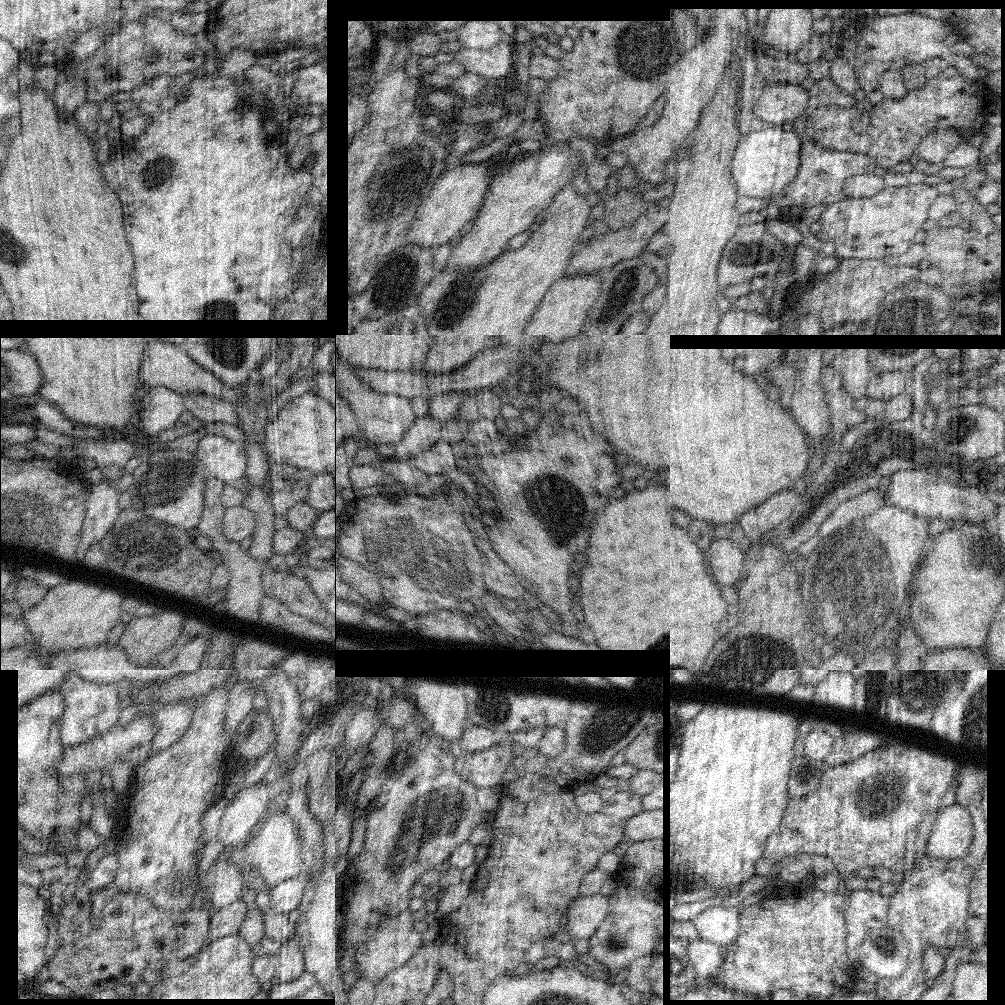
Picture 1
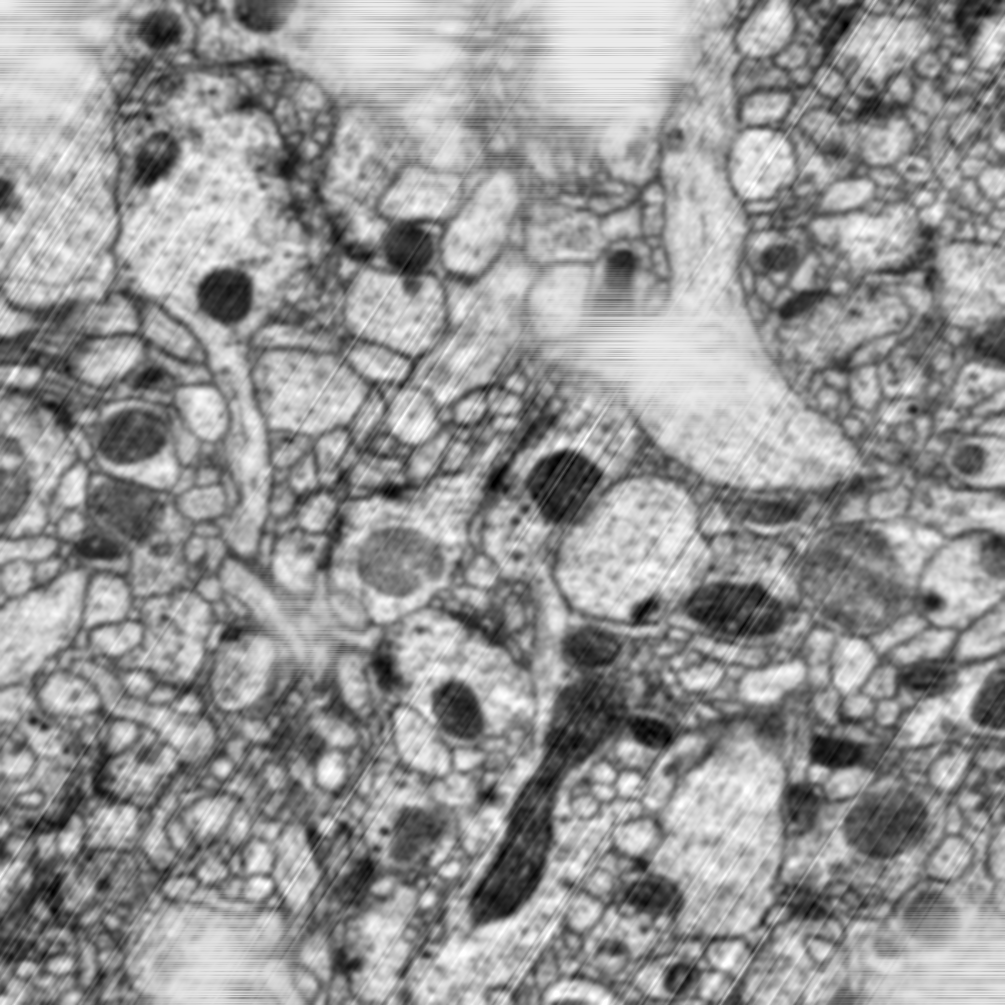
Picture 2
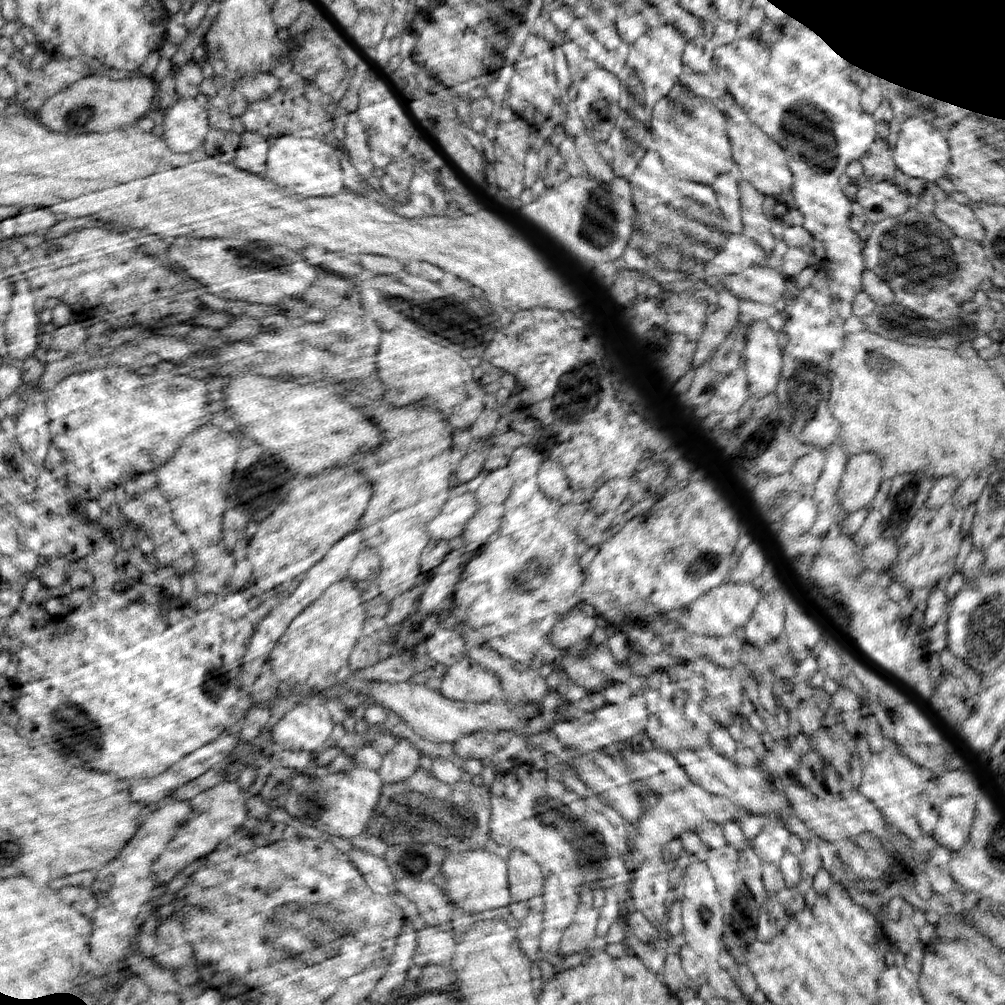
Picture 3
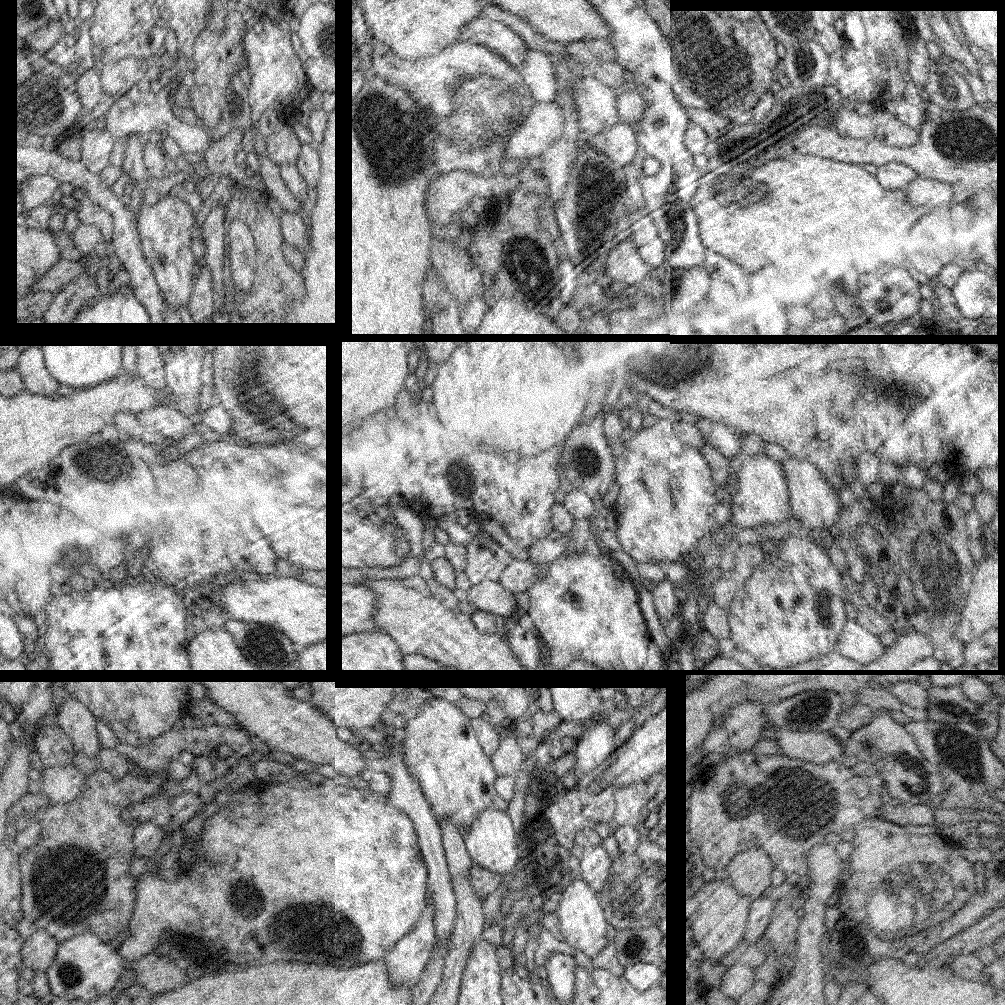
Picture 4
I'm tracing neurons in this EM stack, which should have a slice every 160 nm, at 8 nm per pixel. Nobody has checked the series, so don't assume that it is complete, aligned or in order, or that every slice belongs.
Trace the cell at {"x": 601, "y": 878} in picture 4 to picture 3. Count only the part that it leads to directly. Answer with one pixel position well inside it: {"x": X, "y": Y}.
{"x": 401, "y": 762}

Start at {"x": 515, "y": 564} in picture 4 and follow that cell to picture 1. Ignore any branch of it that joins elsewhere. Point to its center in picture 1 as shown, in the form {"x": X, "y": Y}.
{"x": 426, "y": 430}

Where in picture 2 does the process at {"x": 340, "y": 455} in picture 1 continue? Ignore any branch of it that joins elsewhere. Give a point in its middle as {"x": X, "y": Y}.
{"x": 366, "y": 426}

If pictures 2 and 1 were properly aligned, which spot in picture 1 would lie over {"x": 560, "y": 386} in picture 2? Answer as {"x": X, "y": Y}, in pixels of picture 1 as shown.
{"x": 525, "y": 394}

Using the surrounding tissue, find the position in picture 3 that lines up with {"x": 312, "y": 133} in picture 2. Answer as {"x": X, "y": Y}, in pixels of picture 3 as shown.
{"x": 103, "y": 567}

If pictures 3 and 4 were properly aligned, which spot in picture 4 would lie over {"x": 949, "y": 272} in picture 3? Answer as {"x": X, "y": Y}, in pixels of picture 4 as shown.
{"x": 745, "y": 68}

